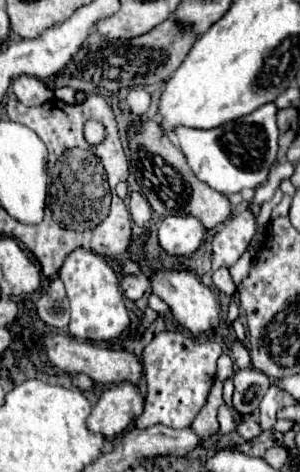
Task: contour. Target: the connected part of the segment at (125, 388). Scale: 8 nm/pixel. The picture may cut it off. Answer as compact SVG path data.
M123 381L107 389L95 403L87 425L93 433L103 433L105 437L121 435L129 423L133 423L143 411L143 395L139 385Z

